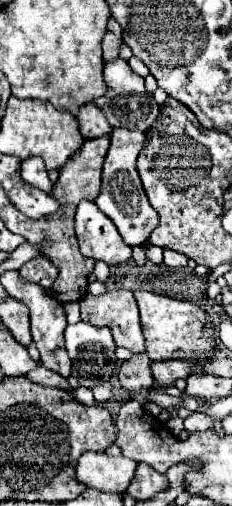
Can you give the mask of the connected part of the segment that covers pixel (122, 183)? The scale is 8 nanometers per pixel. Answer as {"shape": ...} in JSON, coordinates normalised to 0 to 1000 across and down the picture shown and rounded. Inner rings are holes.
{"shape":[[[491,253],[474,265],[474,277],[483,277],[474,296],[466,296],[448,336],[440,336],[440,379],[414,391],[414,407],[491,439],[491,447],[509,451],[534,478],[552,478],[560,486],[612,486],[638,478],[647,458],[681,447],[681,423],[647,407],[647,399],[612,375],[595,336],[586,336],[586,312],[621,289],[629,269],[603,257]]]}

